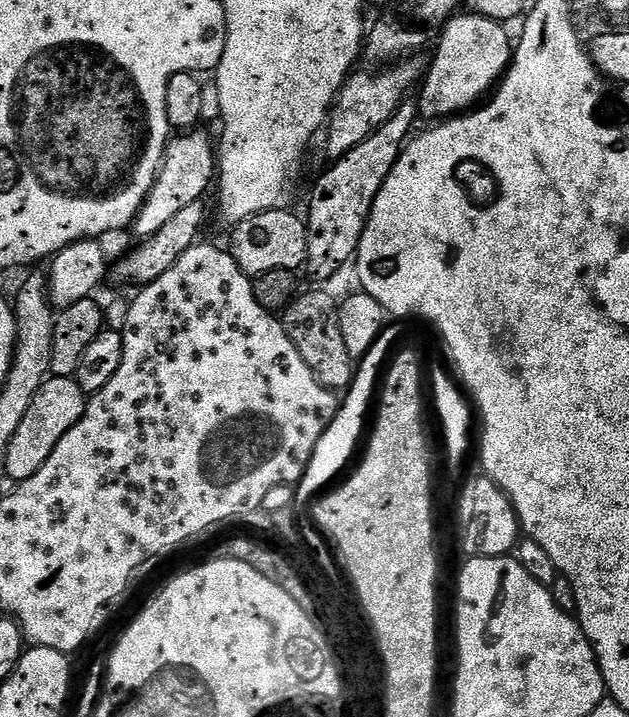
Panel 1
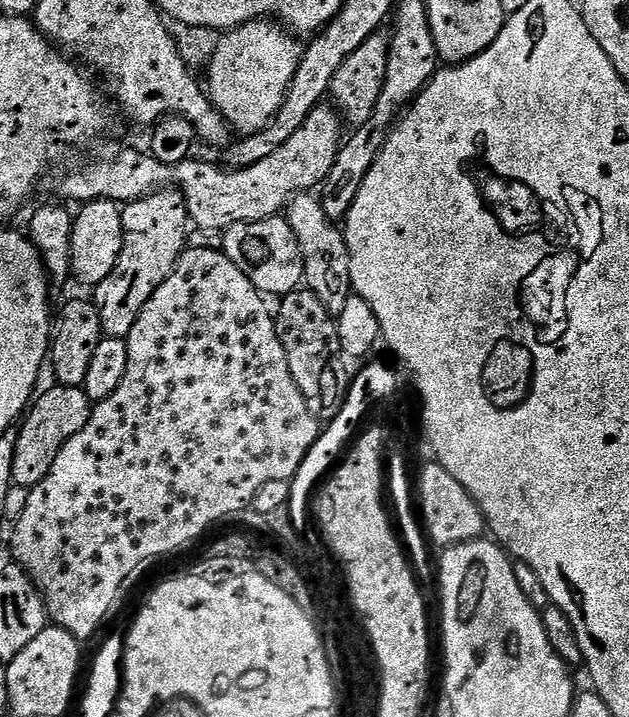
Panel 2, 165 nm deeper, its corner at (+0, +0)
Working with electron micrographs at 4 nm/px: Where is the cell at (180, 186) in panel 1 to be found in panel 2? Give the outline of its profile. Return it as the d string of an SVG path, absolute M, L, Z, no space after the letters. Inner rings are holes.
M164 186L143 196L140 200L125 203L122 208L122 226L124 241L122 254L114 270L100 284L95 285L94 303L102 318L102 330L105 336L123 336L134 330L142 306L150 302L154 290L170 278L181 254L185 252L189 233L188 207L184 196L175 187Z

